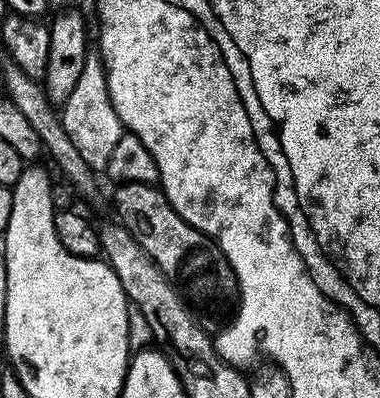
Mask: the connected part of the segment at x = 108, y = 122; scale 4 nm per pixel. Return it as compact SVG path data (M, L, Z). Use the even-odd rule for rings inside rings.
M91 52L86 55L80 81L77 82L76 88L72 88L68 100L61 103L60 117L68 136L72 136L72 144L76 144L80 156L84 156L84 164L88 164L95 172L105 171L108 156L112 156L112 148L116 148L124 127L120 116L116 116L116 108L112 108L112 100L108 96L106 66L102 62L101 54Z

